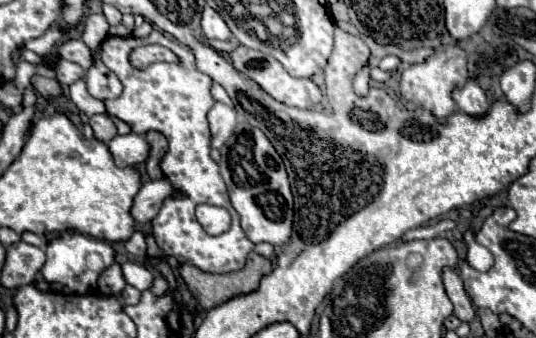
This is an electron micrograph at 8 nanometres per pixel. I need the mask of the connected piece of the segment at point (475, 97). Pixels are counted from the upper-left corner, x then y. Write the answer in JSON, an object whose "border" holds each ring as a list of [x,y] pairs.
{"border":[[[467,80],[467,84],[463,88],[457,88],[453,92],[453,98],[455,98],[459,110],[465,112],[467,116],[481,118],[489,110],[489,102],[487,102],[485,92],[473,80]]]}

